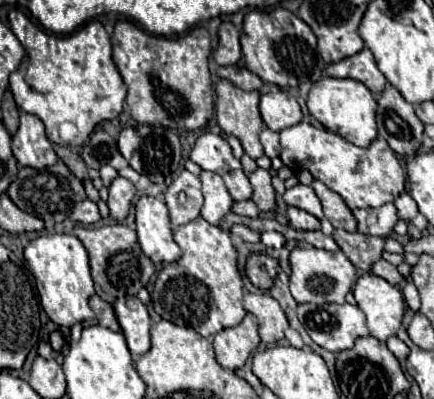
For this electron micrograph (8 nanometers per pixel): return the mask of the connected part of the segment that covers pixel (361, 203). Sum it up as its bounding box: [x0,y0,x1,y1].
[281,122,406,210]

